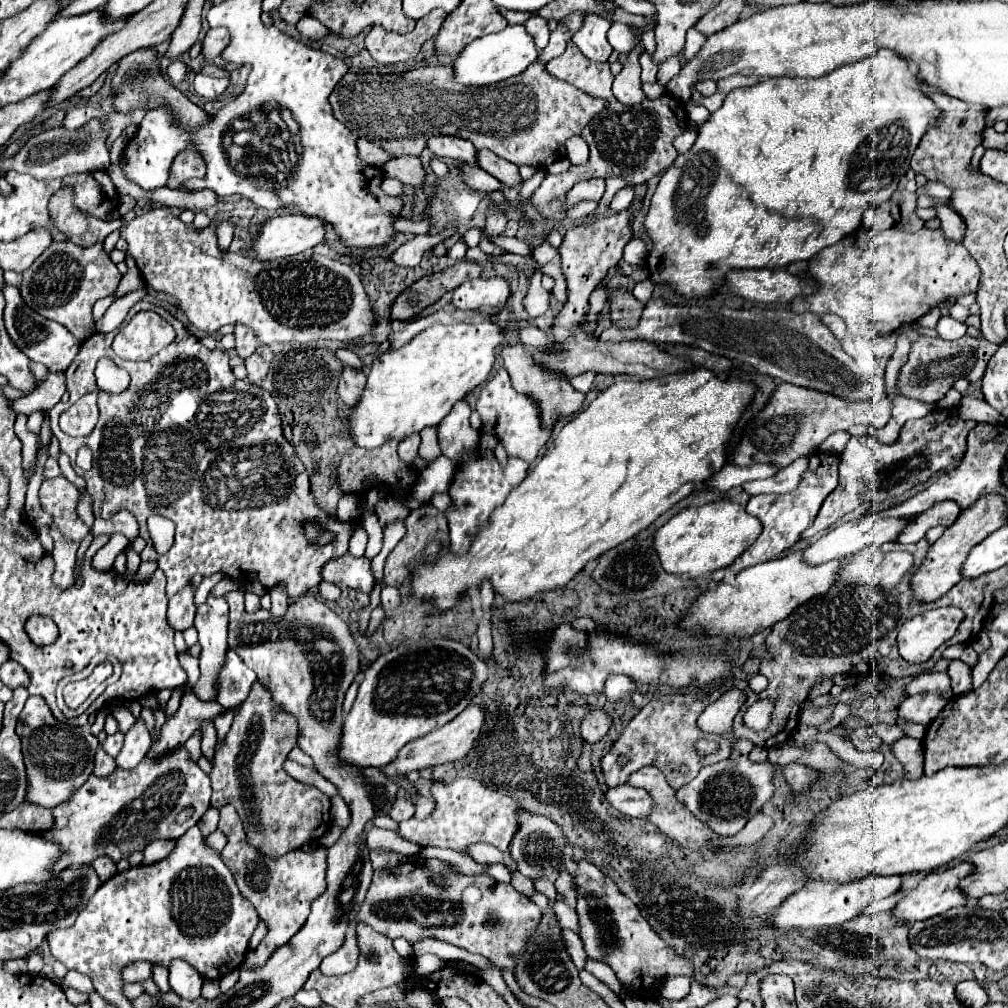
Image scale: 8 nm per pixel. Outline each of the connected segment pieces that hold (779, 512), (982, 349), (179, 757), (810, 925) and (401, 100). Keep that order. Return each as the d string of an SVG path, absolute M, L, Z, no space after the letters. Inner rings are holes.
M813 453L809 457L809 467L807 467L807 473L803 473L803 481L799 483L799 489L795 489L795 493L787 493L787 495L755 495L749 499L747 503L747 511L751 515L757 515L761 525L763 525L763 531L761 535L755 539L755 543L737 557L735 563L731 563L727 569L721 569L721 571L715 571L709 579L711 581L723 581L727 573L739 573L751 565L757 565L757 563L765 563L765 561L771 561L771 559L777 559L781 557L783 551L791 549L799 539L801 539L801 533L815 521L817 513L819 513L819 507L821 503L825 501L827 493L831 493L837 485L837 469L833 469L835 465L835 457L833 455L825 455L825 453Z
M969 335L957 339L957 341L943 341L933 337L921 337L911 345L909 361L903 365L897 389L913 399L925 401L925 403L937 403L947 395L947 391L953 387L957 379L969 379L971 383L979 381L985 373L989 357L995 353L997 345L983 339L973 339Z
M179 747L173 753L157 759L145 757L131 771L115 769L115 773L105 779L91 775L83 787L79 787L77 793L67 799L67 803L51 809L51 829L33 833L55 841L63 849L63 857L59 857L59 865L55 865L55 869L91 863L95 857L103 855L119 863L133 851L143 851L157 837L179 839L189 827L197 825L203 813L209 809L211 785L205 777L207 775L199 769L199 765L189 759L185 747ZM187 807L193 807L195 815L191 815L183 825L177 825L177 813Z
M873 875L861 881L851 881L847 885L841 883L829 883L829 881L813 881L803 885L797 893L787 897L781 907L771 915L771 923L779 931L799 931L799 929L821 929L821 927L835 927L841 925L859 913L863 913L873 901L881 901L901 887L901 877L881 877Z
M541 61L529 65L527 71L517 77L485 87L459 85L453 81L451 65L425 65L401 75L347 73L343 81L335 85L329 103L337 121L349 127L357 137L365 137L395 157L419 157L429 137L455 135L469 141L487 139L471 143L519 167L533 165L537 169L565 159L565 141L581 133L595 113L607 109L607 101L551 77Z

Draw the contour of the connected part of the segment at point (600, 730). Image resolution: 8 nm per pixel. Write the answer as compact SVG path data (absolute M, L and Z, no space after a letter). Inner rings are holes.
M589 707L589 713L587 717L583 719L581 723L581 737L587 741L587 743L595 743L599 739L603 739L611 727L611 715L607 715L603 709L595 709L595 707Z

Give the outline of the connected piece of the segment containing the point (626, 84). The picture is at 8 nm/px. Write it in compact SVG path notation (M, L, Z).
M635 45L635 49L631 49L621 73L615 77L615 83L613 83L613 95L623 105L635 105L645 99L645 93L641 89L641 77L639 77L641 75L641 67L639 67L641 51L643 51L643 45Z

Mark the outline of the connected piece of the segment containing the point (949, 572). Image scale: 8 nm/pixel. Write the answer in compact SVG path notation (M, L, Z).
M985 495L973 507L965 509L959 515L959 519L951 527L947 527L947 531L929 547L923 563L915 569L911 577L911 591L915 601L933 603L939 597L943 597L943 593L947 593L961 579L959 577L961 565L967 559L969 551L977 543L981 543L987 535L991 535L995 529L1005 525L1005 511L1007 511L1007 503L1003 501L1001 495Z

